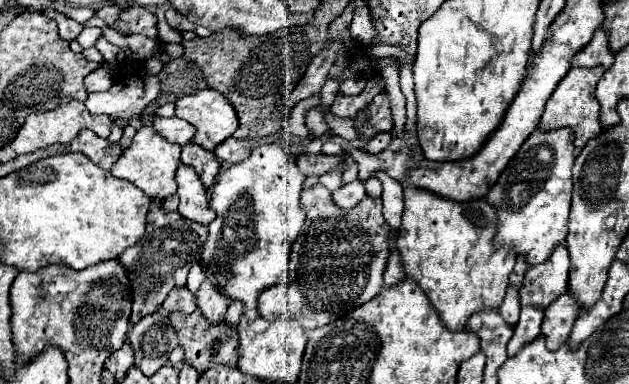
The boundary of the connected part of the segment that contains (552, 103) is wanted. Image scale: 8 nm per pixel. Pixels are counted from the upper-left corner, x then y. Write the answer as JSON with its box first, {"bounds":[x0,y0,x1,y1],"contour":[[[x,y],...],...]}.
{"bounds":[538,67,604,155],"contour":[[[594,67],[594,69],[570,69],[564,79],[556,85],[556,89],[552,91],[546,109],[542,113],[542,119],[538,123],[538,127],[542,131],[552,131],[552,129],[560,129],[560,127],[570,127],[574,131],[574,155],[578,155],[584,149],[584,143],[588,143],[590,139],[594,139],[596,135],[600,135],[602,127],[600,127],[600,105],[594,97],[594,87],[600,81],[600,75],[604,75],[602,67]]]}

